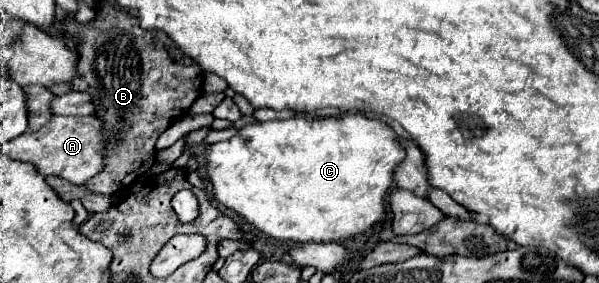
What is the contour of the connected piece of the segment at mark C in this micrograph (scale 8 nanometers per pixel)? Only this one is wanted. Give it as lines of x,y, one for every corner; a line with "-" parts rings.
349,113
340,117
324,117
324,118
287,118
287,120
271,120
271,122
253,122
253,124
245,124
233,138
211,144
205,152
207,164
207,178
213,186
213,196
217,202
221,202
223,206
235,210
239,216
243,216
249,224
253,224
257,230
265,232
267,236
273,238
281,238
281,240
293,240
293,242
339,242
339,240
347,240
353,236
359,236
367,230
371,230
375,224
385,220
385,196
391,188
393,182
393,170
395,166
401,162
401,156
405,156
403,148
397,144
395,140
395,132
379,122
379,120
371,120
365,118
361,114

